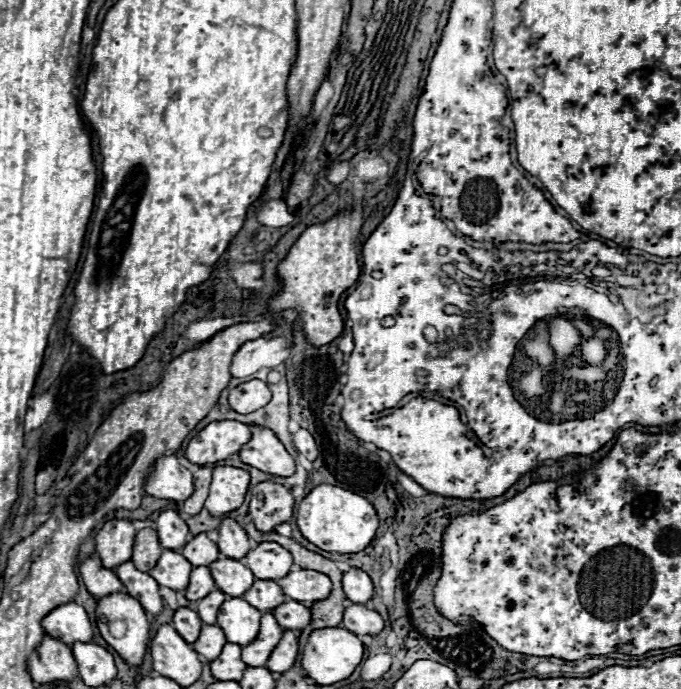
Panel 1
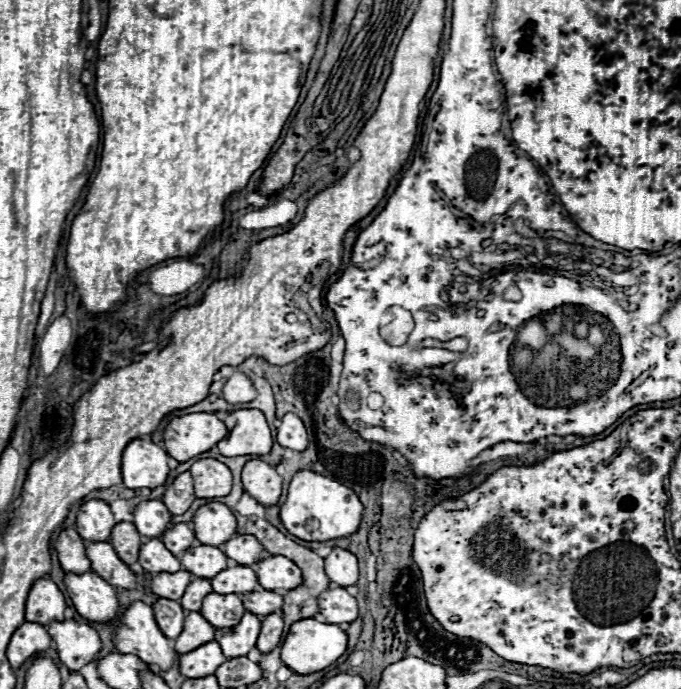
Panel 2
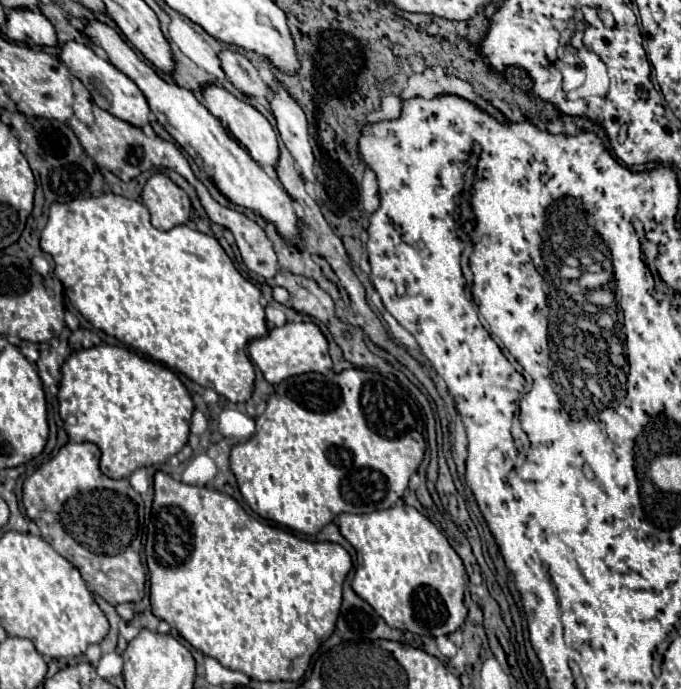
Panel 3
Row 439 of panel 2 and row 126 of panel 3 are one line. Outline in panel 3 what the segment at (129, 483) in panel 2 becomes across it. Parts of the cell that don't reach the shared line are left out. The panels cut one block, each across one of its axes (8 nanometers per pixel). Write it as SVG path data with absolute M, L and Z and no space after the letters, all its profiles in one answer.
M66 42L62 44L62 52L60 52L60 60L70 68L70 72L80 78L80 82L88 88L88 92L92 94L92 100L106 112L114 114L120 120L126 120L128 124L134 126L148 126L148 104L144 94L140 92L140 88L126 76L122 74L118 68L114 68L106 58L100 58L90 46L80 44L80 42Z

